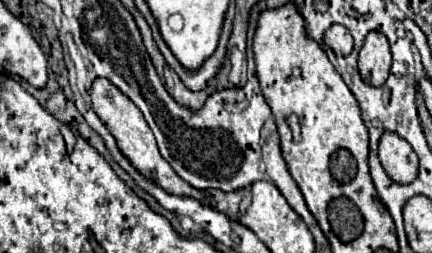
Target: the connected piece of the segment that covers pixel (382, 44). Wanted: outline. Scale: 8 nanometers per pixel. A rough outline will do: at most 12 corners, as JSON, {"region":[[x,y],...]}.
{"region":[[368,33],[358,55],[364,83],[382,87],[390,73],[390,45]]}

